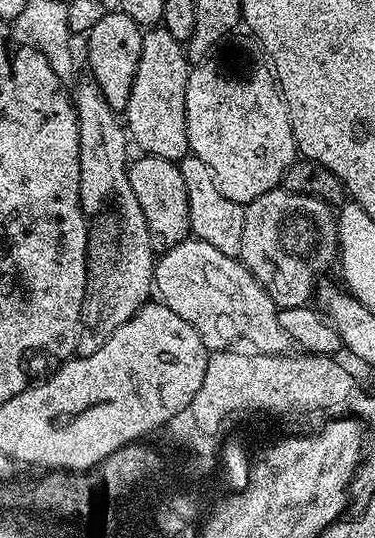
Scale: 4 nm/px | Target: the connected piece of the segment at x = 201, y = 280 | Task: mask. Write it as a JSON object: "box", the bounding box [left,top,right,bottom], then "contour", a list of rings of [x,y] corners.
{"box":[153,237,292,355],"contour":[[[188,237],[176,247],[162,252],[155,260],[153,287],[164,305],[173,309],[173,313],[177,313],[181,321],[189,321],[189,325],[197,329],[208,352],[238,351],[240,355],[281,355],[292,350],[289,333],[285,333],[279,321],[280,308],[275,306],[267,290],[251,276],[251,272],[236,256],[221,253],[205,241]]]}

